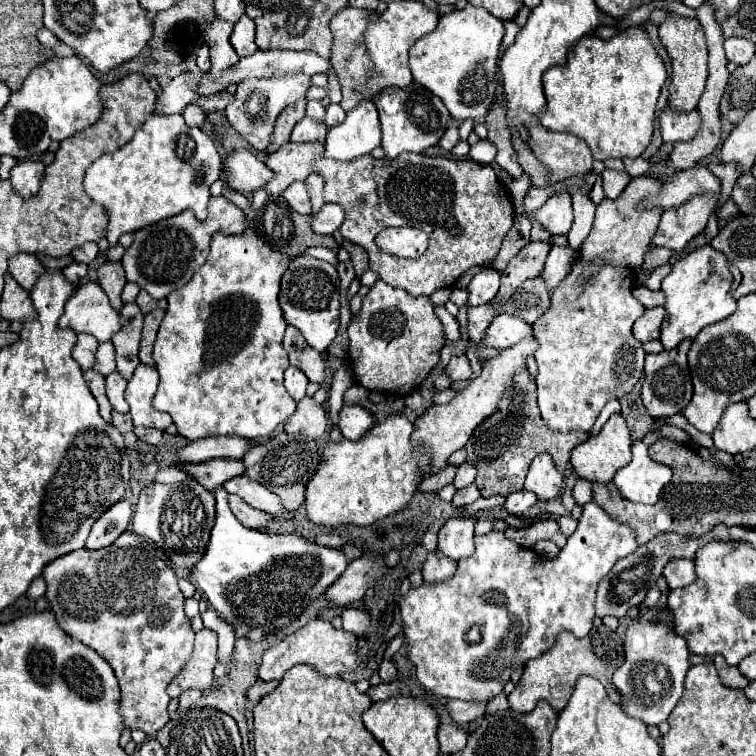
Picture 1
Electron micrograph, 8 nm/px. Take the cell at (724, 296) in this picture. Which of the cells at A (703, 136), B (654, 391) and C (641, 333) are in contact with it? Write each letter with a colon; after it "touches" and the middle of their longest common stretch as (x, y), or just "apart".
A: apart
B: touches (677, 346)
C: touches (662, 322)

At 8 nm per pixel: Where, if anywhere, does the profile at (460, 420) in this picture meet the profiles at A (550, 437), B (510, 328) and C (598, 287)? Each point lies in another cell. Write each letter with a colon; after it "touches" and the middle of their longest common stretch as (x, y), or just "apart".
A: touches (485, 420)
B: touches (525, 337)
C: touches (538, 344)

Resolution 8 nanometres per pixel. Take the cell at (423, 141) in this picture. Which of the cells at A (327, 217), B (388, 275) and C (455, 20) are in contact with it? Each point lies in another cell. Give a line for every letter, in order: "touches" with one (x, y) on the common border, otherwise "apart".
A: apart
B: touches (402, 154)
C: touches (436, 95)

